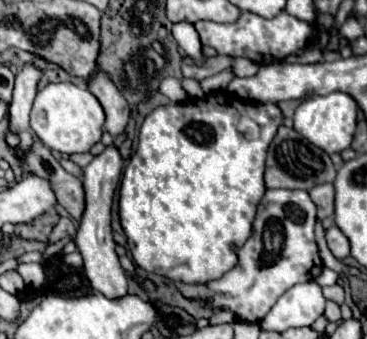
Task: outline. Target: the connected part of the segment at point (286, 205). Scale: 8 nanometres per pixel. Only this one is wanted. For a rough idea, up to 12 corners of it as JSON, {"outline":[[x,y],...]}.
{"outline":[[267,189],[221,279],[175,283],[189,301],[259,323],[323,269],[315,205]]}

